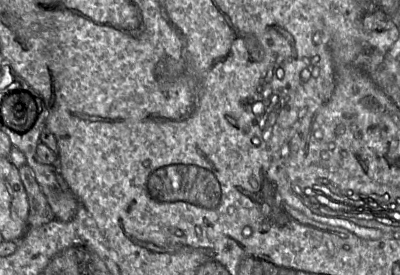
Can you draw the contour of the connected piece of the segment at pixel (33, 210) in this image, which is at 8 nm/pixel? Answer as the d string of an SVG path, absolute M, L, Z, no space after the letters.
M23 165L19 169L21 182L24 186L28 205L28 229L42 226L55 219L51 207L39 184L37 183L31 168L28 165Z

